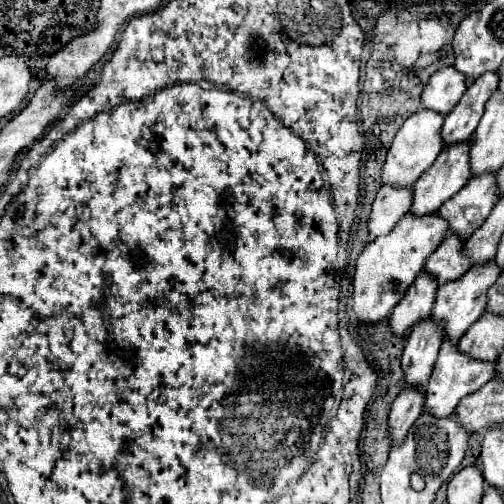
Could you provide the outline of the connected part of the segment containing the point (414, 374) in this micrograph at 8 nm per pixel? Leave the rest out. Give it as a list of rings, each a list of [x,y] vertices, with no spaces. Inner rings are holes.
[[[428,321],[416,325],[412,337],[406,339],[402,353],[402,371],[406,387],[420,389],[428,383],[438,351],[440,351],[440,333],[436,333],[436,329],[428,325]]]

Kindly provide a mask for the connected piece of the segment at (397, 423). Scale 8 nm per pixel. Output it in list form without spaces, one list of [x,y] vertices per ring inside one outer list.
[[[400,391],[396,401],[392,403],[392,409],[388,415],[388,433],[390,433],[390,439],[394,445],[404,443],[408,429],[422,415],[420,405],[424,405],[424,391],[420,391],[420,393]]]

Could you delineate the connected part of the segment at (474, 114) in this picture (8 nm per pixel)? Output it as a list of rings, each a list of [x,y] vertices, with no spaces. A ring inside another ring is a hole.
[[[484,73],[472,85],[468,85],[466,93],[458,101],[458,105],[446,115],[442,125],[444,143],[458,145],[472,139],[472,129],[476,129],[480,117],[484,115],[484,107],[488,97],[496,91],[496,73]]]

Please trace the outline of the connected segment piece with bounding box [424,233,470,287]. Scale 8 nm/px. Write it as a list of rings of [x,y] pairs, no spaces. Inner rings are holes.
[[[452,233],[442,239],[442,243],[438,245],[438,249],[426,259],[424,263],[424,271],[428,275],[434,275],[438,287],[450,283],[450,281],[458,281],[468,269],[468,261],[464,261],[464,257],[460,257],[460,249],[462,249],[462,241],[456,241],[456,237],[452,237]]]

